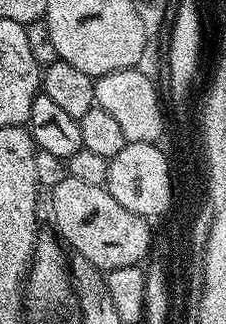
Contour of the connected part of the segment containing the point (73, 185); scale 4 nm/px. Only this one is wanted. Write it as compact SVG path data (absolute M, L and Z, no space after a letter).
M67 174L61 182L49 190L49 196L51 196L53 220L64 238L62 241L68 247L71 245L72 251L87 259L96 269L106 272L117 268L138 266L152 253L153 235L151 236L151 230L147 227L150 226L148 219L137 216L129 212L129 208L117 204L117 200L113 200L112 194L104 185L82 183L81 180Z

